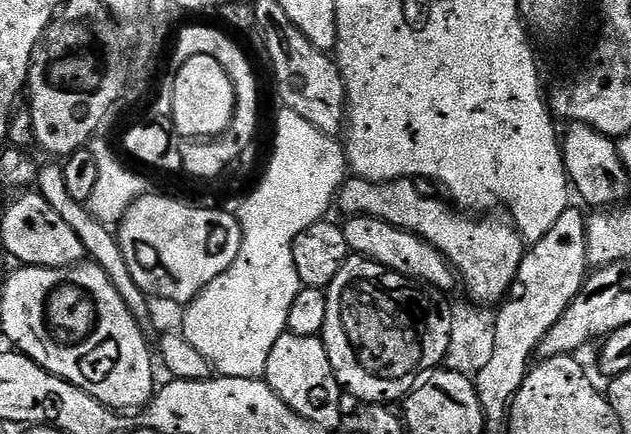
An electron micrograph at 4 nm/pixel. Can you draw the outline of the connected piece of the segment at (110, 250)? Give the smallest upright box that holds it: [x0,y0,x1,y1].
[36,162,150,322]

